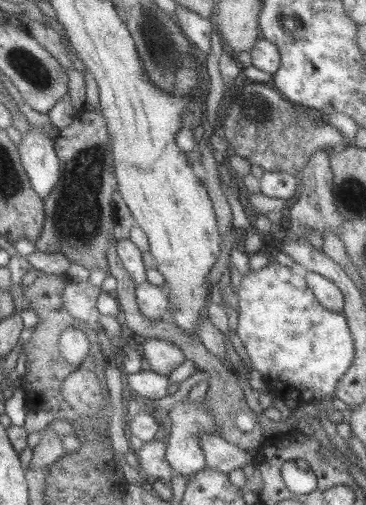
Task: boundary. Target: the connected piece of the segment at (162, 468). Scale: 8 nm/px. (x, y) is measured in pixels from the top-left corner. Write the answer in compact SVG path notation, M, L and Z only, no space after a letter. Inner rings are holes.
M163 432L154 441L145 443L140 450L135 451L135 455L140 462L141 473L148 480L160 479L162 483L171 486L173 478L178 474L166 458L167 439L168 434Z

